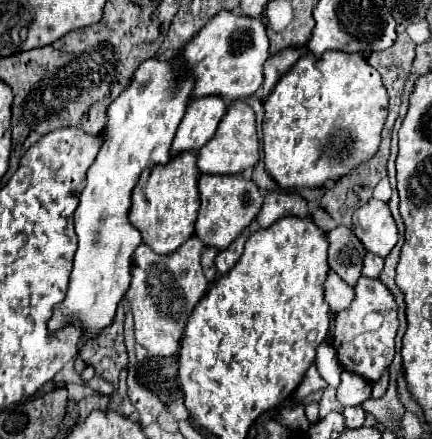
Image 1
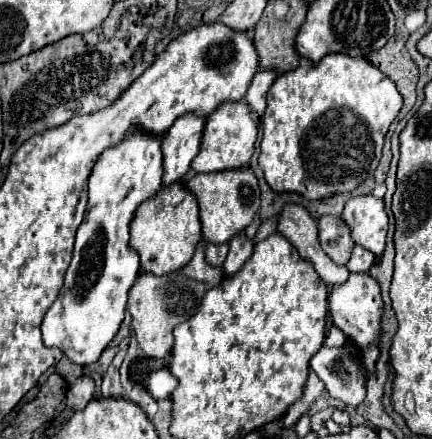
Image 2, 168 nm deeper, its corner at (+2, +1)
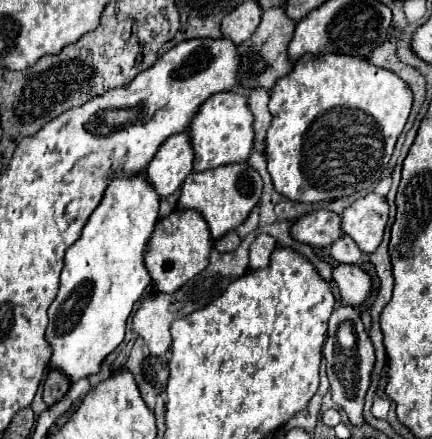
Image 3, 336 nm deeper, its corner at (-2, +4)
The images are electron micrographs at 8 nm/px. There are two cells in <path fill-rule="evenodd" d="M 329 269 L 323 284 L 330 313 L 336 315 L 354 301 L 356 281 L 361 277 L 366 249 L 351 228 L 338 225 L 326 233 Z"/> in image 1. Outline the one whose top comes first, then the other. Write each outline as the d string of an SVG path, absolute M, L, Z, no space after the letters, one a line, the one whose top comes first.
M342 225L326 233L326 239L329 244L327 250L329 269L333 269L346 284L355 286L361 277L363 257L367 252L362 242L351 228Z
M328 269L326 280L323 284L324 298L328 303L330 313L336 315L343 309L348 308L354 301L354 290L346 284L333 269Z

